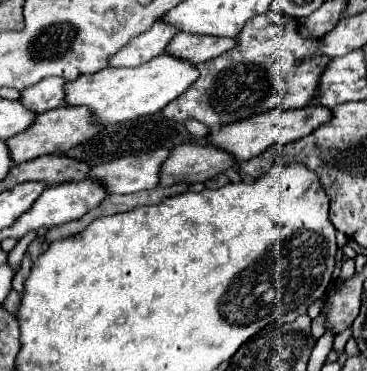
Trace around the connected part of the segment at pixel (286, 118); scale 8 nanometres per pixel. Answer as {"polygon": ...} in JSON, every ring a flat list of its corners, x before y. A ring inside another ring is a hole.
{"polygon":[[305,106,305,108,297,108,297,110,273,110,273,112,265,112,265,114,241,120,237,124,219,128,209,136,209,142,221,150,231,152,237,160,251,160,273,144,285,146,285,144,291,144,293,140,301,140,301,138,309,136,309,132,313,132,321,124,325,124,325,120,329,120,329,116,331,116,331,110,325,106]]}

